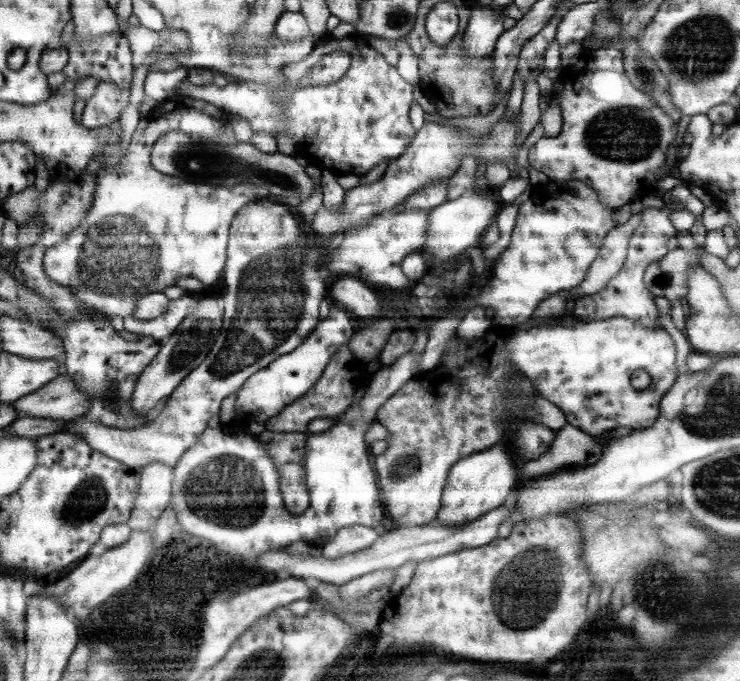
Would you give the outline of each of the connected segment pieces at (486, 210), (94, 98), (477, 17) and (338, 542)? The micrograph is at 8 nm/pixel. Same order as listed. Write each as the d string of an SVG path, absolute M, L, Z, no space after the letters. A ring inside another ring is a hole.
M482 192L459 196L454 200L444 201L431 209L427 239L420 250L428 260L429 271L433 260L442 262L442 260L448 260L448 256L452 258L470 246L480 246L484 233L495 222L503 205L503 203L484 196L484 192Z
M101 83L97 87L97 91L86 101L82 113L82 126L93 133L97 130L110 127L113 122L119 120L120 113L128 104L130 104L130 89L121 91L119 88Z
M478 5L472 10L465 30L466 56L472 61L484 59L494 52L498 38L503 34L504 21L496 12L496 5Z
M356 525L341 528L333 539L322 546L324 558L338 559L341 556L372 547L379 537L374 528Z

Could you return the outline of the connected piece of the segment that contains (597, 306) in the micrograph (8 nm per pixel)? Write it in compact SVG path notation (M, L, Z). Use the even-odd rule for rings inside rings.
M664 201L662 208L644 208L641 223L634 229L630 237L627 259L616 278L613 278L604 290L575 300L574 314L567 315L566 318L574 318L576 323L578 321L589 323L624 317L627 318L626 320L634 320L649 327L662 327L658 321L659 311L654 303L653 293L645 284L644 274L649 264L664 258L668 252L678 247L678 230L674 230L674 226L670 222L672 210L677 210L677 207L668 201Z

